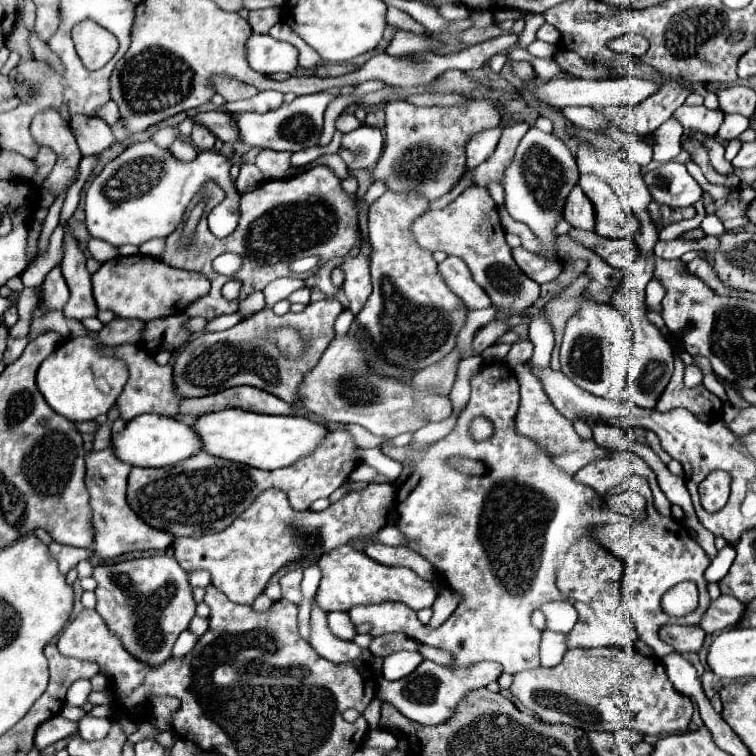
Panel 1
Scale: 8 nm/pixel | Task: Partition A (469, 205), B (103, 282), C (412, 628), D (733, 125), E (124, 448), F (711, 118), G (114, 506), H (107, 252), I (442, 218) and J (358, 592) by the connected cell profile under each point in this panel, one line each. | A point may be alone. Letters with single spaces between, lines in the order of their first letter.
A I
B
C
D
E
F
G
H
J

